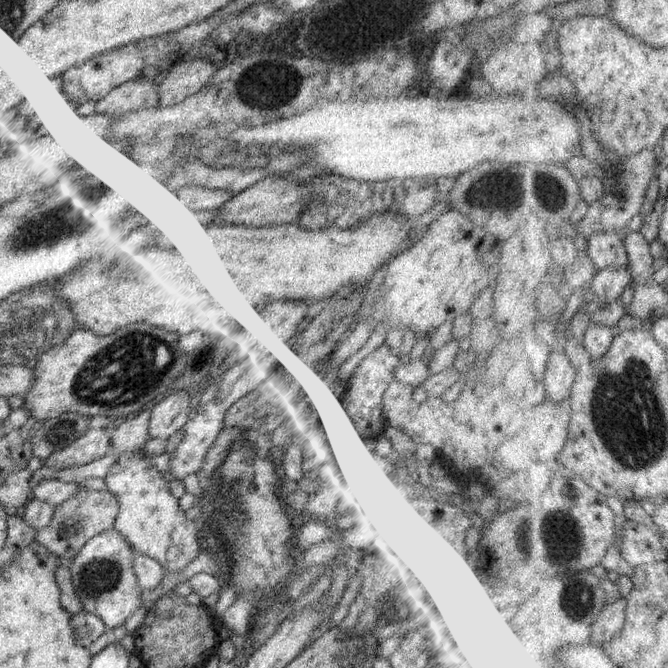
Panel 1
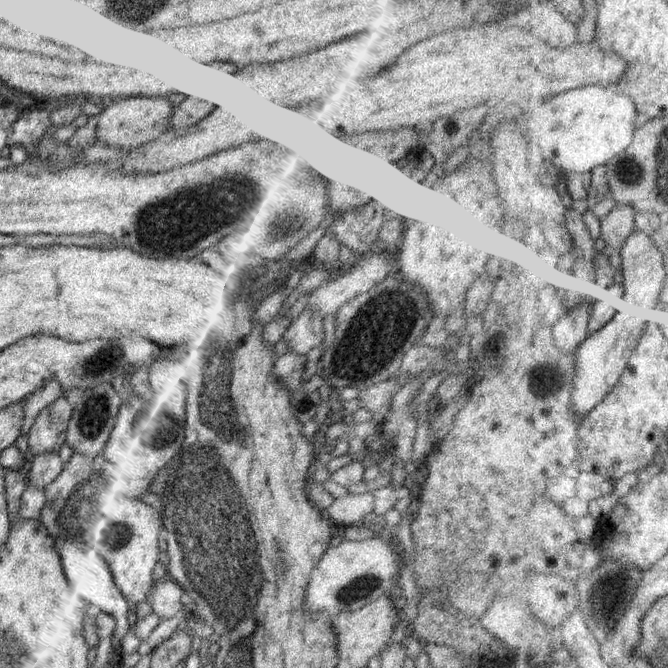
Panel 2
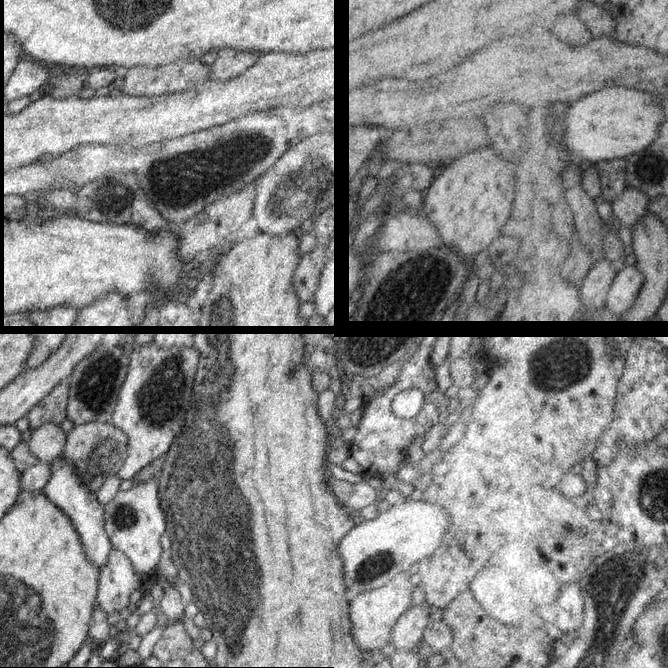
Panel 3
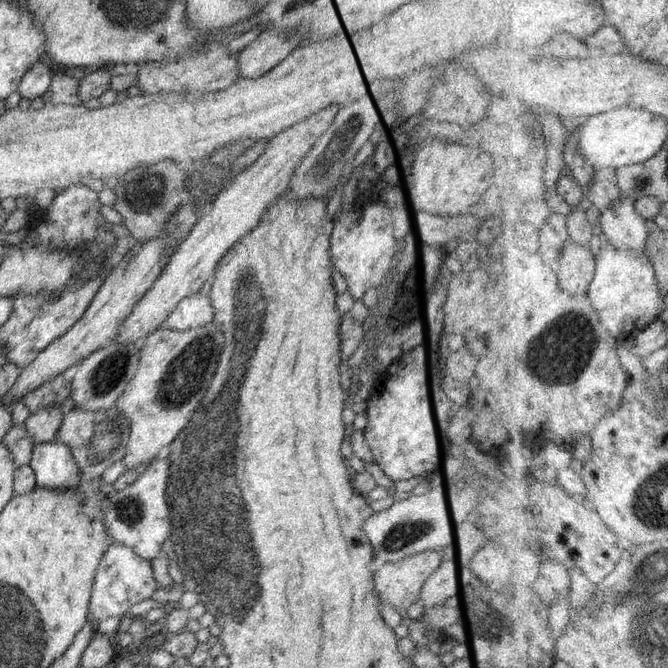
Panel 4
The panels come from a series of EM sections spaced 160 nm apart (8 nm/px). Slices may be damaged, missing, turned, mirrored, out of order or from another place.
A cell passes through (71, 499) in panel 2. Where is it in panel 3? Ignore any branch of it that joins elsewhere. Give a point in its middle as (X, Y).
(98, 450)

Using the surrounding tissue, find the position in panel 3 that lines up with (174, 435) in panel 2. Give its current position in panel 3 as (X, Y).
(177, 424)

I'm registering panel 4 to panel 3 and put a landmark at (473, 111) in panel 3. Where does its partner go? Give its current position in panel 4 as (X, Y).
(441, 113)

